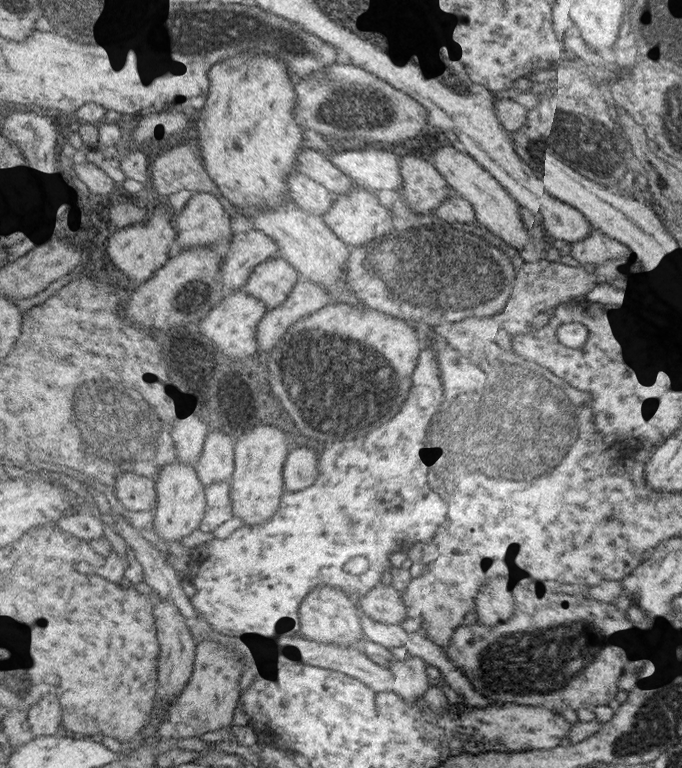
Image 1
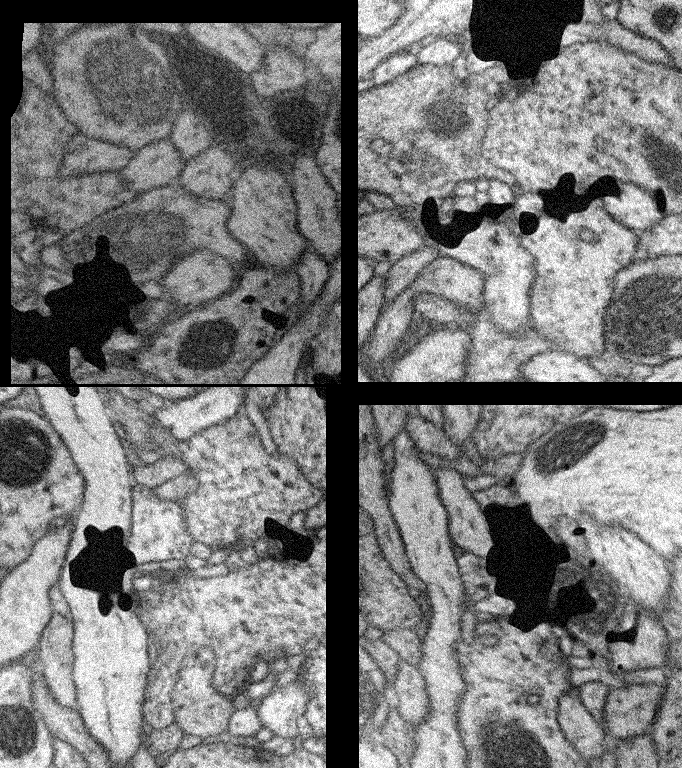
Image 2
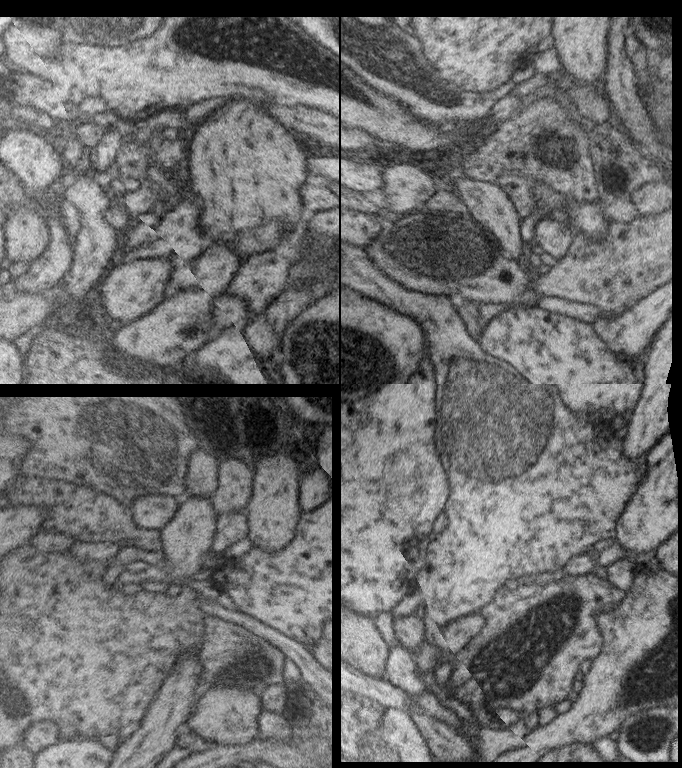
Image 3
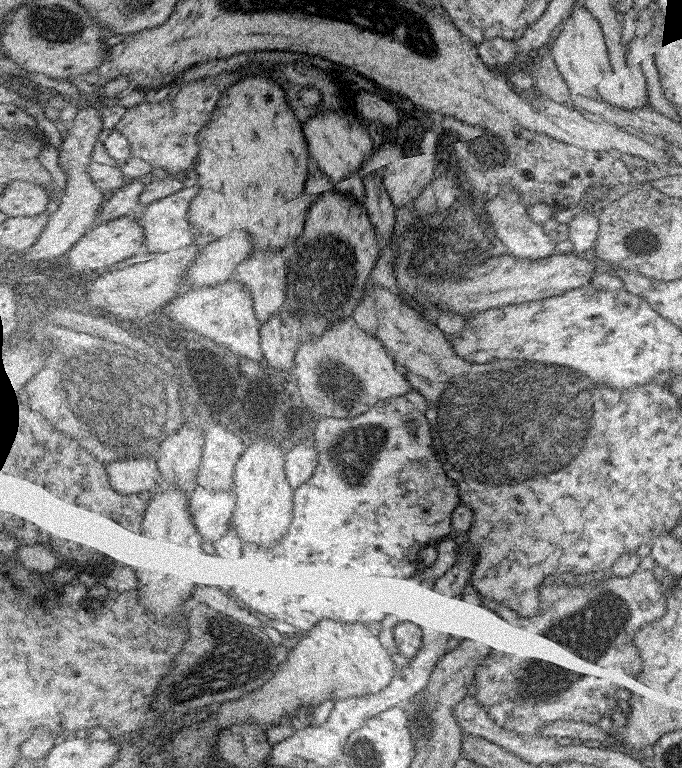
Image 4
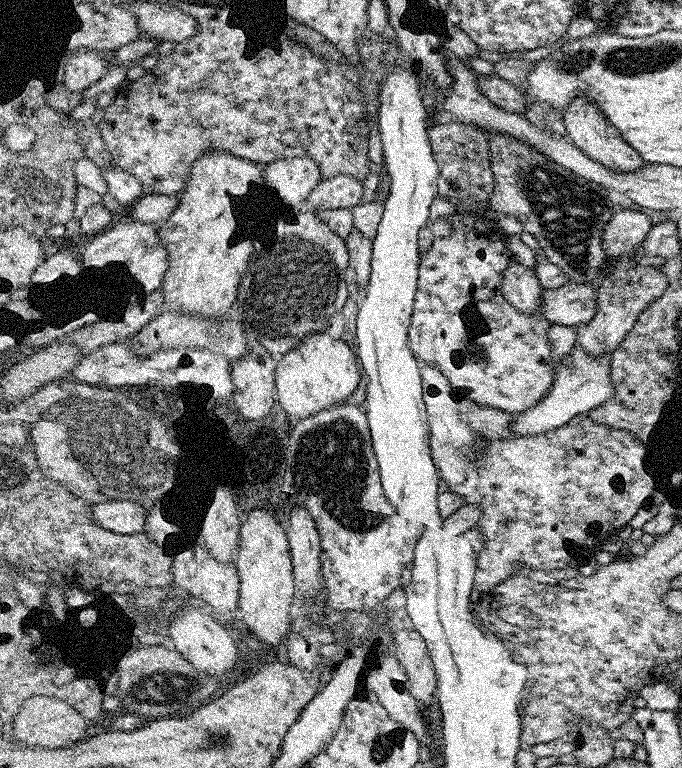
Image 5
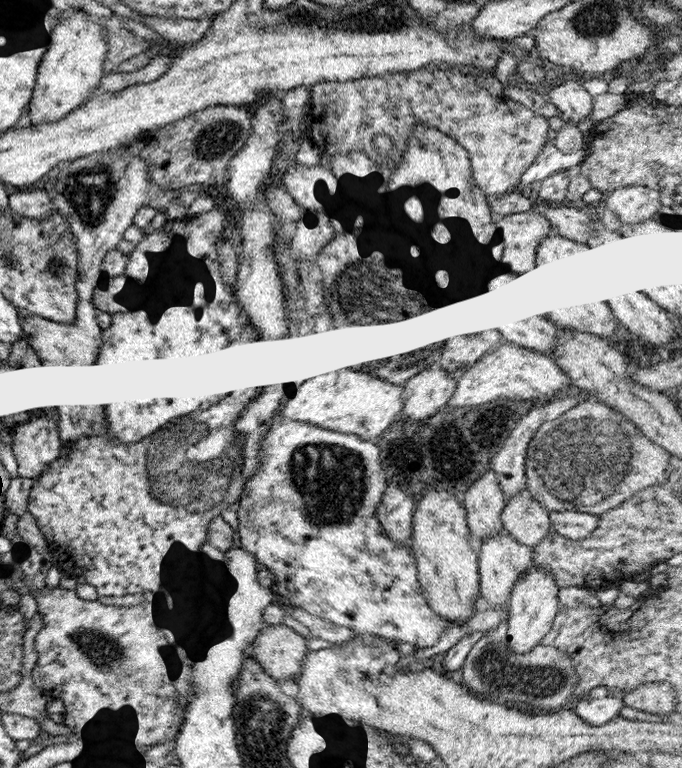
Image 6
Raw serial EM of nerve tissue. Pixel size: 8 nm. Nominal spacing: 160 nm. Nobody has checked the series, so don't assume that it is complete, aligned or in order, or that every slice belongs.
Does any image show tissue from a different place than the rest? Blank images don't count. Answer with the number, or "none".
none

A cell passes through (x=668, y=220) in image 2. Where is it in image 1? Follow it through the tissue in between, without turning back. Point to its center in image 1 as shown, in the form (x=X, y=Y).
(x=426, y=187)

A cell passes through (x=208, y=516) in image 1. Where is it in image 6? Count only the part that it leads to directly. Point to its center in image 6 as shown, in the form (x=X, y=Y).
(x=503, y=561)

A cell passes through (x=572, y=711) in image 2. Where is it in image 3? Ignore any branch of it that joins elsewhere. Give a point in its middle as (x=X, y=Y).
(x=488, y=204)

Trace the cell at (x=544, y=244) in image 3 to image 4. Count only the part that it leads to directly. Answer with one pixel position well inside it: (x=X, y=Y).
(x=585, y=227)

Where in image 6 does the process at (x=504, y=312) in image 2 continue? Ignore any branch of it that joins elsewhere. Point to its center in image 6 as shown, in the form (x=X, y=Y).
(x=521, y=234)

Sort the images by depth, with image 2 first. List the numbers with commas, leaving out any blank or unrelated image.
2, 5, 6, 4, 3, 1

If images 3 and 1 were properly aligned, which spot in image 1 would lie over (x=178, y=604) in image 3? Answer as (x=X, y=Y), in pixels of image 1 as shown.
(x=160, y=603)

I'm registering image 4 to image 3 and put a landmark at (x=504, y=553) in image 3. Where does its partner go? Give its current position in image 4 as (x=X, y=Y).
(x=541, y=553)

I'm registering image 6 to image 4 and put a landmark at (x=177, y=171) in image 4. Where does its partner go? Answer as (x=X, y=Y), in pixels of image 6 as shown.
(x=496, y=189)

